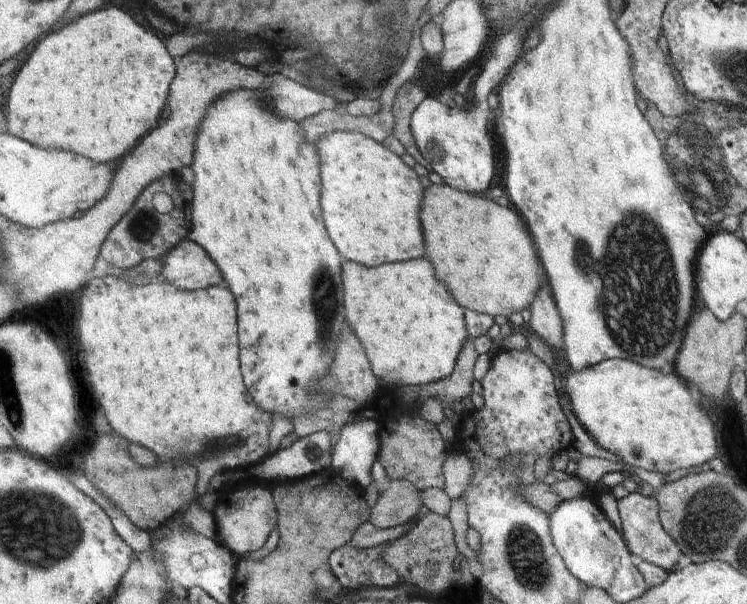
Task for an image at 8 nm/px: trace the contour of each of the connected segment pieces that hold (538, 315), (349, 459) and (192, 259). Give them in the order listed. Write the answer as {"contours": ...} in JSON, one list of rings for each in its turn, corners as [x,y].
{"contours":[[[[548,285],[539,290],[539,294],[530,310],[532,313],[532,320],[529,322],[531,329],[551,347],[563,349],[565,344],[563,330],[565,330],[565,326]]],[[[377,420],[345,424],[333,449],[332,470],[345,480],[367,488],[374,481],[371,470],[381,449],[379,430]]],[[[183,240],[162,259],[160,280],[173,284],[179,290],[195,291],[222,285],[223,272],[219,272],[215,260],[197,242]]]]}

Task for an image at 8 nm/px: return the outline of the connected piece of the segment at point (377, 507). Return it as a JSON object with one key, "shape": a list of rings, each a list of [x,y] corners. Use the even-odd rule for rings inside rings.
{"shape":[[[409,480],[391,481],[389,488],[377,498],[377,503],[372,507],[369,522],[379,529],[395,528],[417,518],[420,515],[421,506],[426,505],[423,502],[422,492],[415,487],[414,483]]]}

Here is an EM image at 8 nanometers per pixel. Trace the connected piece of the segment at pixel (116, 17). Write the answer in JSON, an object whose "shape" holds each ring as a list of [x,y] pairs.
{"shape":[[[107,8],[89,13],[75,21],[71,26],[65,26],[59,32],[49,34],[45,40],[37,44],[37,50],[31,54],[31,60],[19,70],[19,73],[9,89],[9,100],[7,102],[7,121],[9,124],[8,133],[17,136],[22,140],[30,141],[31,144],[45,149],[56,149],[70,151],[99,164],[120,162],[126,155],[132,152],[145,136],[159,127],[159,116],[162,115],[165,104],[170,99],[170,89],[177,76],[178,66],[174,57],[169,53],[167,46],[157,38],[155,32],[145,30],[141,24],[137,24],[127,12],[119,8]]]}

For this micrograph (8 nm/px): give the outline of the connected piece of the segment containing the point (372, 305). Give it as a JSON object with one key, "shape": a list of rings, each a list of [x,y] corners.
{"shape":[[[347,260],[342,266],[347,323],[363,342],[375,377],[382,384],[395,388],[425,386],[453,375],[459,356],[471,338],[466,309],[455,301],[447,284],[435,278],[435,268],[429,260],[409,260],[379,267],[365,267]]]}

